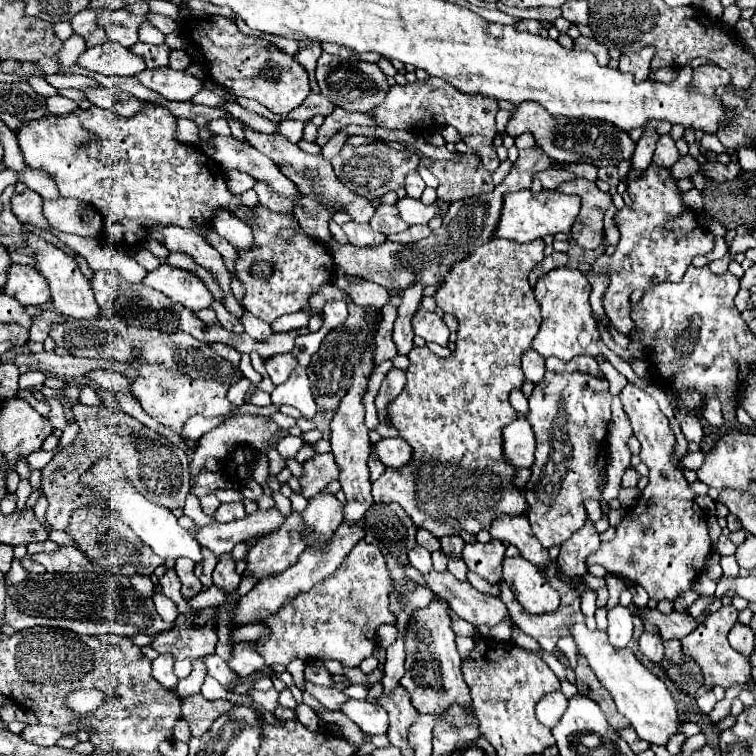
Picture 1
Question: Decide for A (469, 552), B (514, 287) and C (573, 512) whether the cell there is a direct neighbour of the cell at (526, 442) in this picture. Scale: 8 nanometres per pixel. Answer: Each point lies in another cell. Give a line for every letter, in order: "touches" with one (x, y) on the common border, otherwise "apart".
A: apart
B: touches (501, 445)
C: touches (534, 440)

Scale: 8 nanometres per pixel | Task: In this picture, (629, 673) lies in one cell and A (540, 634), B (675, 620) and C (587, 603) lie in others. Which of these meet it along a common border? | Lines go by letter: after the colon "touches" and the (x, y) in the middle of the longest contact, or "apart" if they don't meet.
A: touches (574, 625)
B: apart
C: touches (588, 627)

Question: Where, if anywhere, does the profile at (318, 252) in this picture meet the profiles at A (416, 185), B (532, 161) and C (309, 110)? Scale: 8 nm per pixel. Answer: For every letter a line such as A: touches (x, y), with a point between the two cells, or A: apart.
A: apart
B: touches (331, 257)
C: apart

